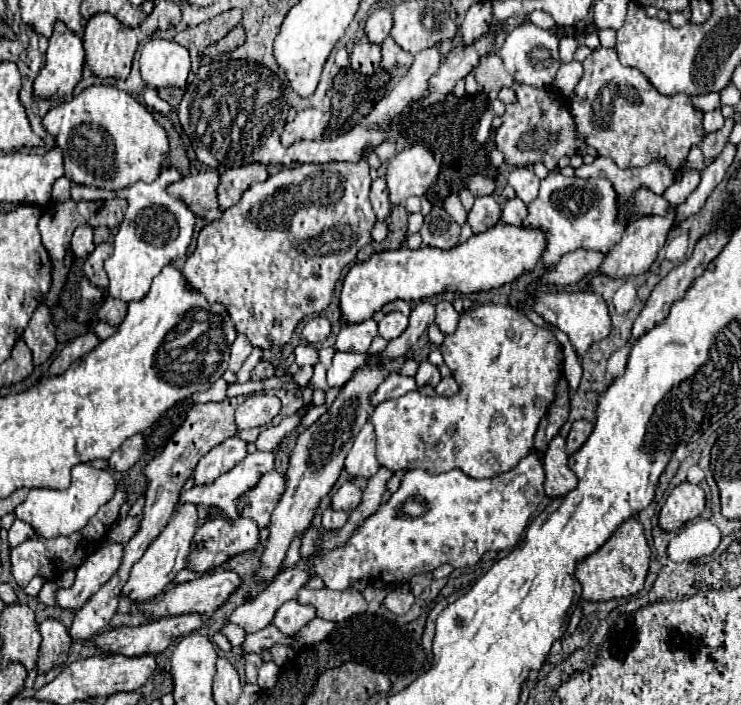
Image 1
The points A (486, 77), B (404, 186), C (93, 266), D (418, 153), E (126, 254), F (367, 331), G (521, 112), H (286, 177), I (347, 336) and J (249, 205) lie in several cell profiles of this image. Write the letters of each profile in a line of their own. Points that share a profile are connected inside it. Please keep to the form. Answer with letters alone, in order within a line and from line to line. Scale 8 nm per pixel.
A
B D
C
E
F I
G
H J

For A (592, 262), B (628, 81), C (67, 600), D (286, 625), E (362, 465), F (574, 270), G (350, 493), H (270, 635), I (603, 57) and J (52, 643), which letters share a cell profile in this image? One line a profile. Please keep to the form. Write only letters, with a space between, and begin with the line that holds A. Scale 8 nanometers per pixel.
A F
B I
C
D
E
G
H
J

